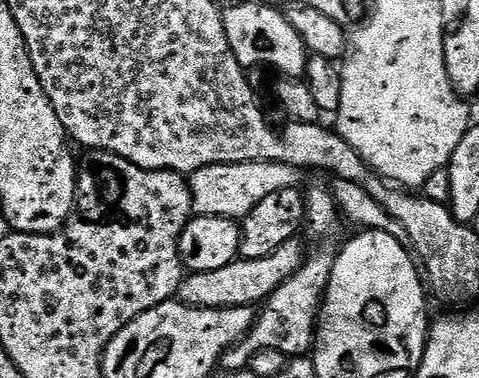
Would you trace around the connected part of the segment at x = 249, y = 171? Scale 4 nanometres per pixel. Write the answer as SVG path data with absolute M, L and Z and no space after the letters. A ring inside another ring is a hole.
M240 163L239 165L211 165L188 176L189 188L193 194L193 210L197 215L227 217L238 221L244 219L259 201L279 189L297 187L300 184L302 168L282 163Z

